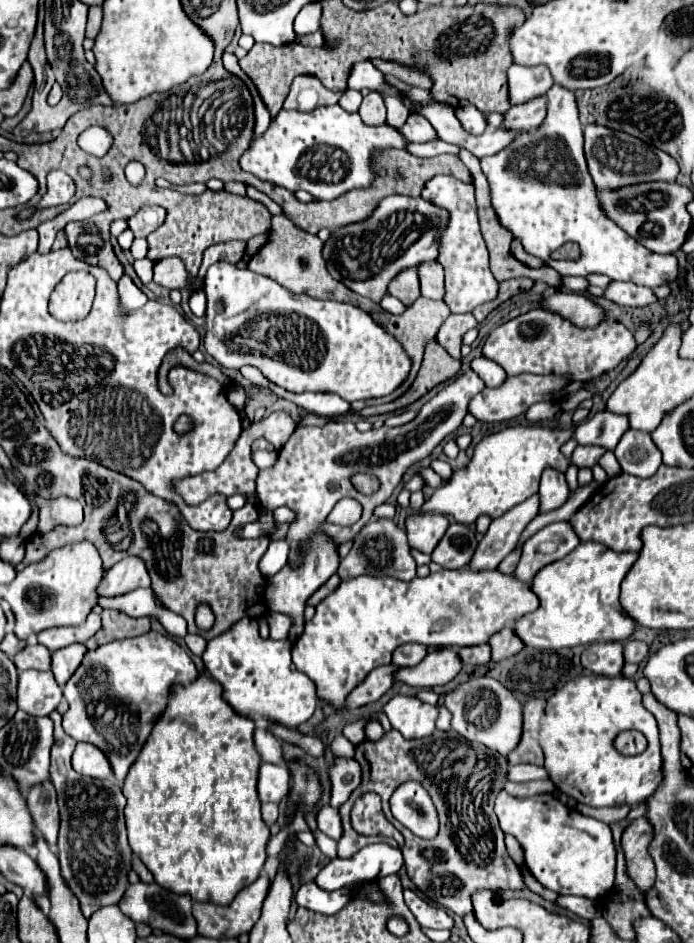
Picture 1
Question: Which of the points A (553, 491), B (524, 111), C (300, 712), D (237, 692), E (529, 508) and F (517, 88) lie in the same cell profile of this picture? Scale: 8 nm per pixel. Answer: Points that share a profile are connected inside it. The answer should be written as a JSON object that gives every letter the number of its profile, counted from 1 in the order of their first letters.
{"A":1,"B":2,"C":3,"D":3,"E":4,"F":5}

